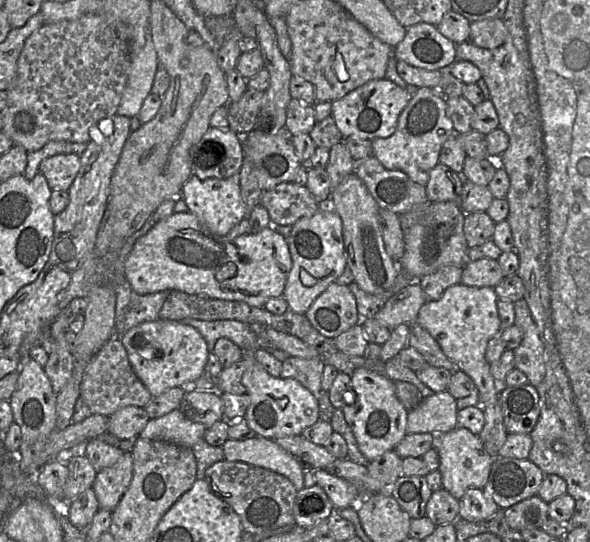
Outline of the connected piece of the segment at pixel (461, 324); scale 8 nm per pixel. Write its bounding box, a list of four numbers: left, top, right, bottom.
[417,283,501,408]

